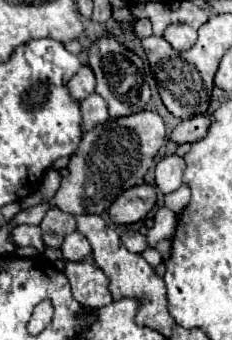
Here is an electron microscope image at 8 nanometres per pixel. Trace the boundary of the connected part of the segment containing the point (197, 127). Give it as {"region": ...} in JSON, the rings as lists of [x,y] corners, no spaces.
{"region":[[[195,116],[191,120],[183,120],[169,136],[171,142],[175,144],[193,144],[197,140],[201,140],[205,134],[207,134],[207,128],[209,128],[209,118],[205,116]]]}

